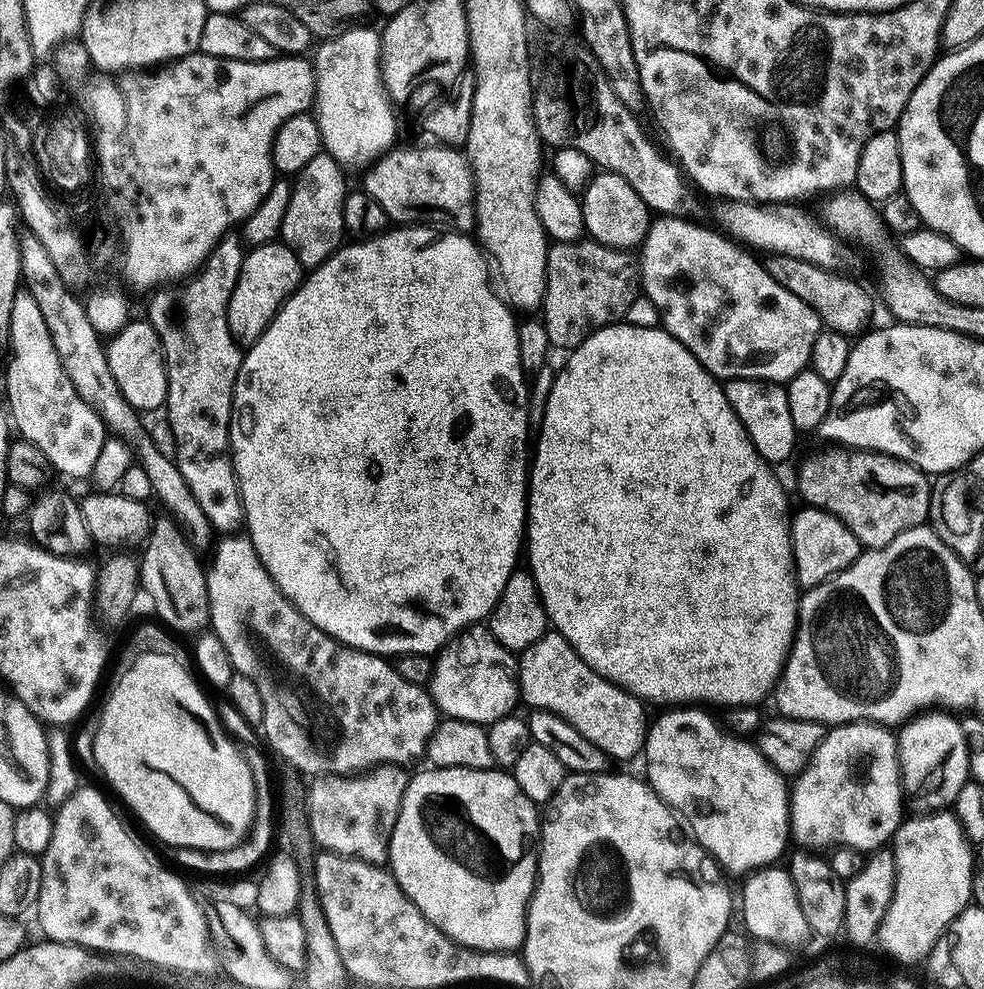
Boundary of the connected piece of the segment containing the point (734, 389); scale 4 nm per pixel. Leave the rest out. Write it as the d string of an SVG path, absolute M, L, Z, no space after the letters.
M730 380L724 384L724 393L760 457L773 466L791 458L798 433L794 421L790 419L787 387L767 384L764 380Z

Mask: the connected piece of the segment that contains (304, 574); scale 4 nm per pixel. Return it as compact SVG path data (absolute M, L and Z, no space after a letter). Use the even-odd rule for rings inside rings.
M412 222L407 226L392 226L387 230L367 238L357 239L356 244L345 243L336 249L324 263L311 269L303 277L302 283L287 302L278 310L278 314L270 322L267 330L254 341L243 353L240 369L236 375L236 385L232 391L232 417L228 427L228 447L232 457L232 469L236 472L236 480L240 484L240 497L244 503L244 524L246 535L252 541L254 550L266 566L270 578L282 590L292 605L294 605L314 626L318 626L335 640L349 644L351 648L361 648L363 652L375 652L385 658L399 658L413 652L425 654L439 653L440 649L453 636L481 623L483 618L491 617L498 598L510 574L517 571L516 559L522 556L522 541L526 536L526 517L528 514L528 478L530 475L530 436L528 430L528 403L530 388L524 379L526 373L518 358L518 320L514 315L507 299L499 291L492 289L494 276L490 271L490 260L483 247L471 235L459 230L448 230L445 236L439 236L432 228L423 228L423 223Z

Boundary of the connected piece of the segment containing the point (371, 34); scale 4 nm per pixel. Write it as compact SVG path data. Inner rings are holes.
M357 26L340 36L323 41L320 49L315 49L314 67L316 74L315 111L320 121L320 139L322 148L342 166L364 164L375 161L397 143L396 116L392 113L393 101L384 84L384 75L380 72L380 43L382 36L372 28Z

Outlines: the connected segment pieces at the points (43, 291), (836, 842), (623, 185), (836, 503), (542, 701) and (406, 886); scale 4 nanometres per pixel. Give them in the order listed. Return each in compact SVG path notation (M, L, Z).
M30 234L25 235L20 249L22 250L20 275L23 287L34 298L34 302L38 302L38 310L42 310L42 318L46 318L46 326L50 330L54 348L58 350L60 361L68 377L74 382L80 397L95 409L109 429L124 430L120 428L132 427L135 429L138 424L138 413L122 398L114 382L114 376L110 374L102 337L94 330L94 326L90 326L90 318L86 318L84 300L76 297L77 293L68 288L66 282L62 282L54 262L50 262L50 254L46 254L46 246L42 246L38 238Z
M854 720L851 724L838 724L829 727L825 731L824 737L820 739L820 745L812 752L808 760L808 765L803 768L795 777L794 783L790 788L790 832L794 837L795 843L800 846L816 846L812 844L828 844L832 842L834 846L843 846L853 849L857 853L871 853L873 850L887 845L892 839L892 835L900 829L900 821L905 815L904 795L905 789L902 787L902 777L900 775L900 760L896 756L896 736L893 735L885 725L871 720Z
M603 170L597 171L592 177L592 181L584 187L582 193L582 203L584 206L584 230L591 239L599 244L606 244L611 248L623 248L632 250L643 245L644 235L648 232L650 223L650 209L642 198L622 178L613 172Z
M832 450L800 468L800 492L805 505L837 516L865 549L881 548L898 534L919 528L929 519L930 480L920 469L895 456L863 450Z
M549 630L544 633L538 642L534 642L526 651L518 656L518 679L520 682L520 700L528 703L532 710L552 712L555 716L561 716L582 738L590 738L598 750L602 750L613 761L632 760L641 755L644 738L648 734L649 721L644 721L645 705L637 696L625 688L619 688L614 682L610 682L602 674L598 674L572 649L570 642L560 632Z
M425 767L425 772L413 775L409 779L404 797L398 810L398 818L392 827L392 836L388 840L387 867L392 877L398 882L398 886L408 895L410 902L422 910L422 914L438 930L445 932L451 940L455 940L463 948L477 948L479 952L511 952L519 949L524 943L524 925L528 915L528 901L534 895L536 887L536 866L538 856L534 849L538 844L540 834L541 813L537 805L532 803L526 794L518 786L518 782L512 777L511 771L501 770L499 767L491 768L438 768Z

